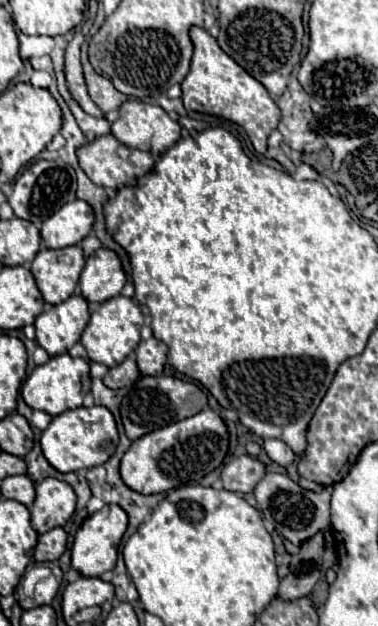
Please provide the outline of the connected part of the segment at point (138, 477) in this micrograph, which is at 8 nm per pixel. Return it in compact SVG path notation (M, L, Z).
M205 408L191 418L173 422L165 428L133 440L121 458L121 480L139 494L157 494L177 488L181 484L193 484L217 466L221 466L227 454L227 444L229 436L221 416L211 408Z

